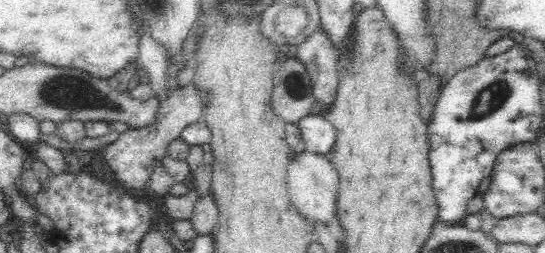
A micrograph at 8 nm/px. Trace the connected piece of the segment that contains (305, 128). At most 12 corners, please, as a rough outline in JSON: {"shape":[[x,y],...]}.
{"shape":[[322,113],[297,125],[308,151],[326,155],[336,131]]}

